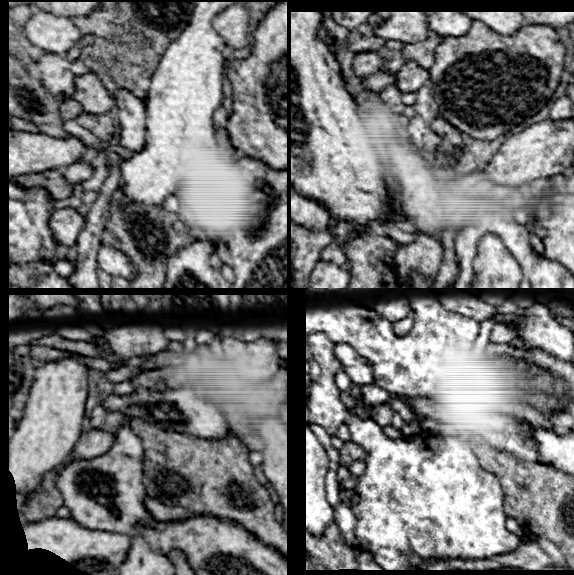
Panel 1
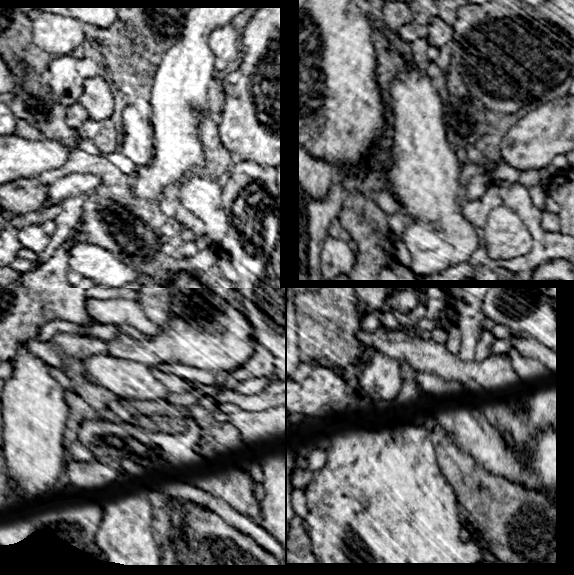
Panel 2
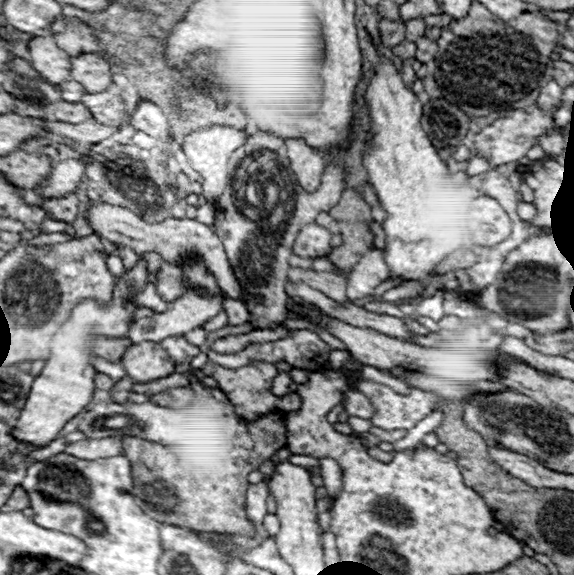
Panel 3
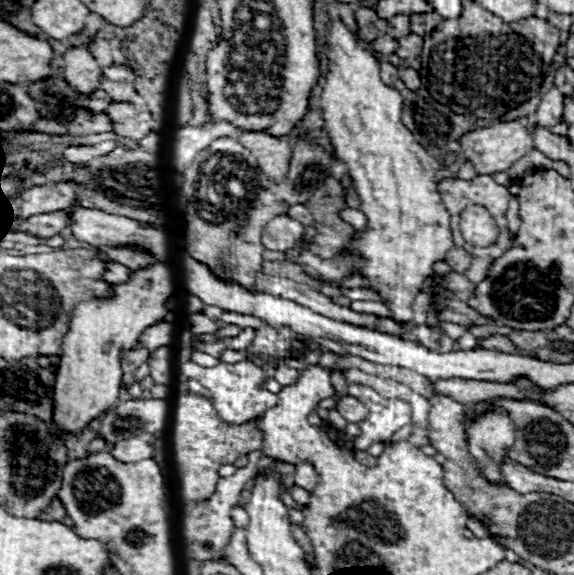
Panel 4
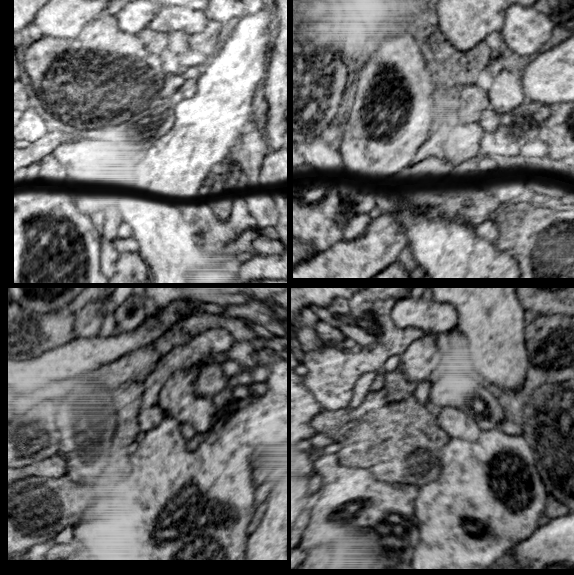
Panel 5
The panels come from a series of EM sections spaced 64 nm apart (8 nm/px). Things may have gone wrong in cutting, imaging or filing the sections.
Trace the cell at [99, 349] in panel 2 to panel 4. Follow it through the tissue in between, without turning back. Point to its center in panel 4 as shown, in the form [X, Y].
[132, 359]

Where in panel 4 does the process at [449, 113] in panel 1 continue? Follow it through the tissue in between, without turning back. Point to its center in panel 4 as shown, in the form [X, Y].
[475, 65]

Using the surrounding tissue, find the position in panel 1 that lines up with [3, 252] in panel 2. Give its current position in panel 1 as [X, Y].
[30, 244]

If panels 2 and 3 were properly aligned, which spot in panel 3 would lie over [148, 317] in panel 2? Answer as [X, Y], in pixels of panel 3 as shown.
[156, 293]

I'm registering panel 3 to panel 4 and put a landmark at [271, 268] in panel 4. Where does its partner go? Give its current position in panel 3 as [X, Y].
[297, 272]

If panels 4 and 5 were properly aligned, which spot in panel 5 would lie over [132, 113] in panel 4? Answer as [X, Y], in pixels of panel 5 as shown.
[464, 133]

